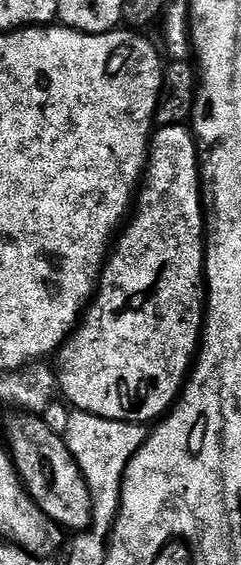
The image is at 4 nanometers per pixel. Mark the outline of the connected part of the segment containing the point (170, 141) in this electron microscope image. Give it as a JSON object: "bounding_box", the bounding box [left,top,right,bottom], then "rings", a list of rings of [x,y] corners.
{"bounding_box":[55,126,207,425],"rings":[[[158,126],[151,136],[149,162],[131,218],[116,236],[83,318],[55,356],[60,394],[65,394],[76,410],[142,425],[169,414],[181,397],[181,388],[201,346],[207,306],[206,246],[207,211],[203,206],[197,141],[188,126]]]}

